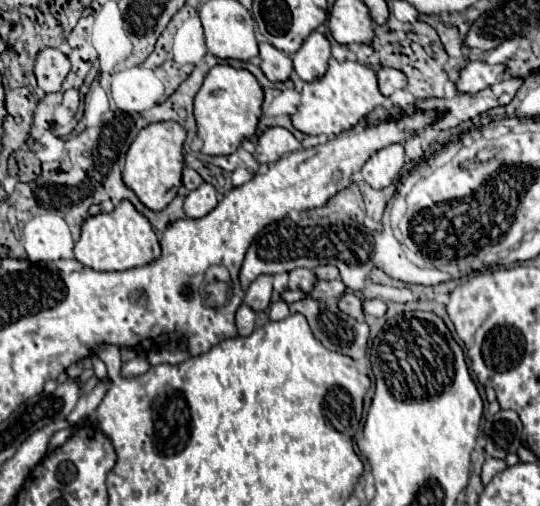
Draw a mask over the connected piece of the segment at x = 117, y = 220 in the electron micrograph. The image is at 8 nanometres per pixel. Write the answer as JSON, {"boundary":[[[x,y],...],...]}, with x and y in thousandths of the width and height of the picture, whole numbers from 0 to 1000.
{"boundary":[[[228,395],[209,419],[187,419],[165,427],[150,443],[150,470],[139,482],[139,514],[172,534],[239,534],[250,526],[269,526],[291,514],[298,502],[294,474],[276,443],[276,435],[257,423],[243,399]]]}

